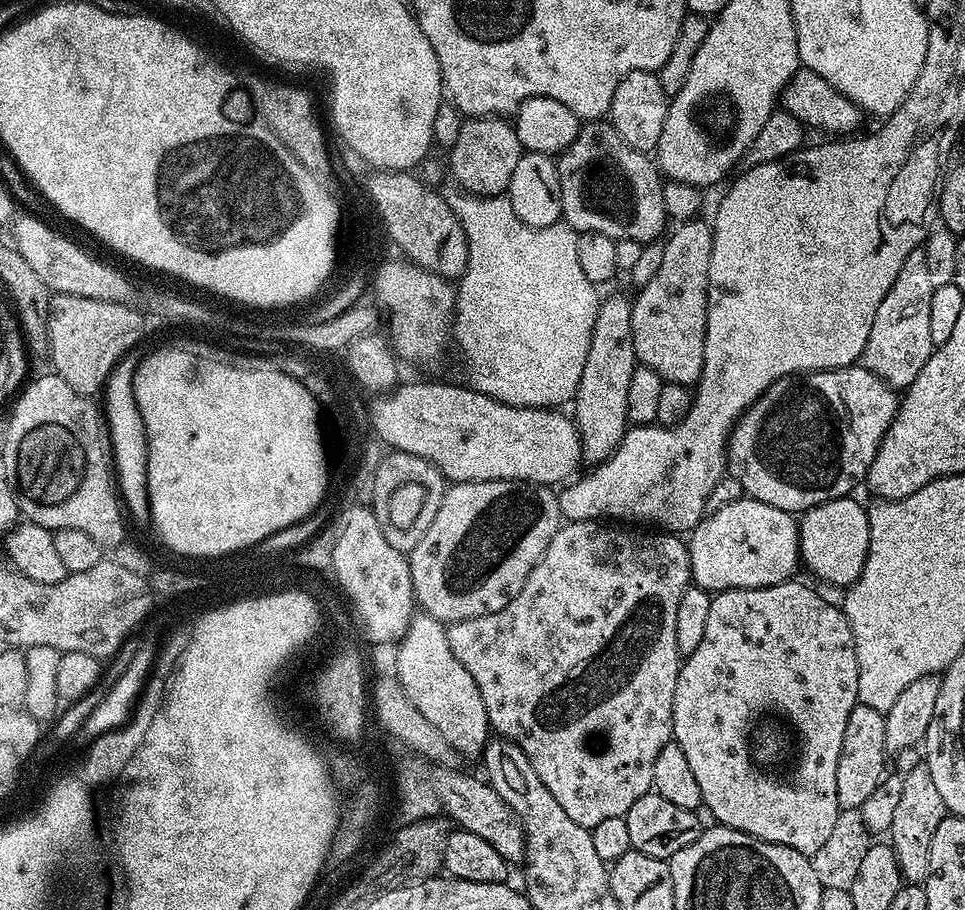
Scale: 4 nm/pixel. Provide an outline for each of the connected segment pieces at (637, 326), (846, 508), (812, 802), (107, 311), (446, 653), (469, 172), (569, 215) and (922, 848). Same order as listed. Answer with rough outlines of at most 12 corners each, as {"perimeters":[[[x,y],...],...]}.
{"perimeters":[[[675,225],[632,300],[637,361],[692,386],[704,365],[712,225]],[[847,495],[798,520],[803,567],[855,584],[872,537]],[[793,578],[713,595],[672,735],[717,825],[811,854],[860,667]],[[53,295],[55,375],[92,398],[141,343],[128,304]],[[413,615],[394,676],[461,757],[490,713],[447,627]],[[499,116],[465,119],[447,153],[455,182],[503,196],[525,154]],[[611,123],[559,153],[562,220],[642,246],[665,181]],[[927,765],[903,775],[888,840],[901,877],[922,884],[948,815]]]}

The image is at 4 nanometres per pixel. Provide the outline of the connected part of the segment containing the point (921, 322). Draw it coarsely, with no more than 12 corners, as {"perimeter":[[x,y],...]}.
{"perimeter":[[923,247],[882,298],[863,367],[907,390],[926,366],[930,273]]}

